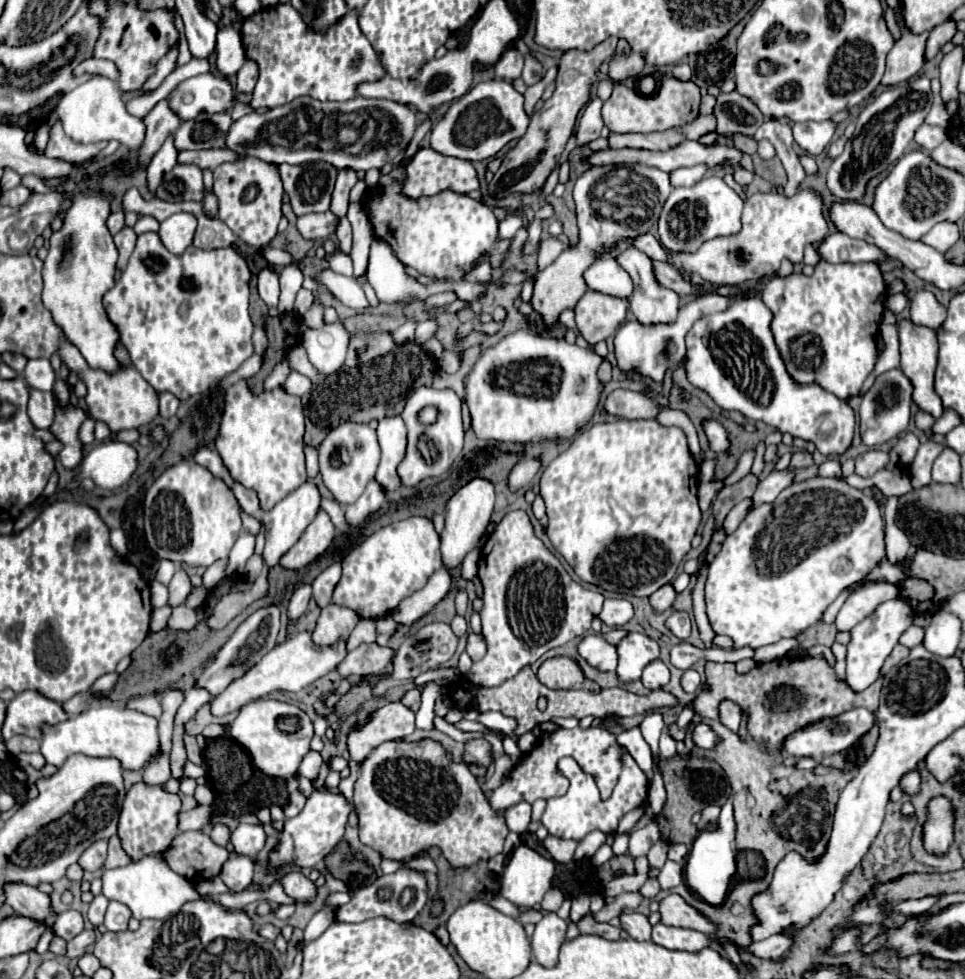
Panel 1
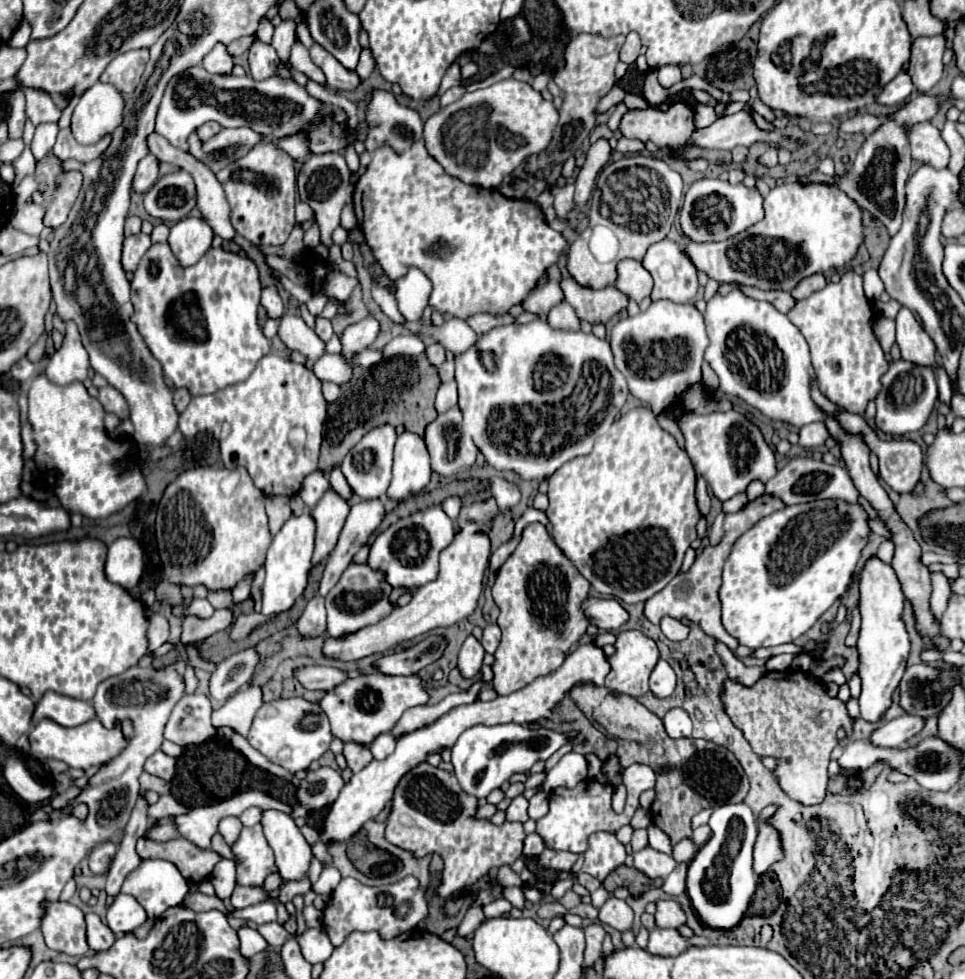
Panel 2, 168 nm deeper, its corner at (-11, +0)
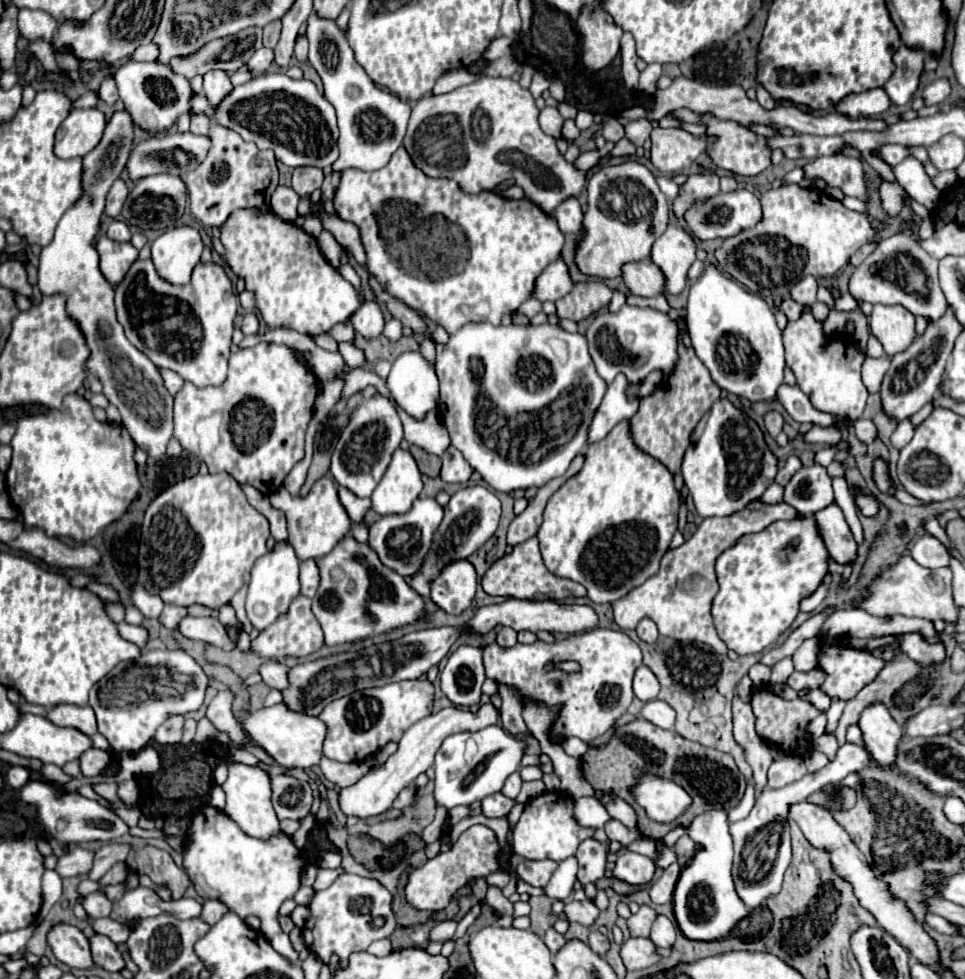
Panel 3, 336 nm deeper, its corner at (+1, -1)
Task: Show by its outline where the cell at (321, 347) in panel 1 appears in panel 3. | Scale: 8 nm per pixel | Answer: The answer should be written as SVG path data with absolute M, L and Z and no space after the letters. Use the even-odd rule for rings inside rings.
M365 301L361 305L361 309L351 317L351 323L359 335L363 335L367 339L379 337L383 331L383 325L385 325L381 305L377 301Z

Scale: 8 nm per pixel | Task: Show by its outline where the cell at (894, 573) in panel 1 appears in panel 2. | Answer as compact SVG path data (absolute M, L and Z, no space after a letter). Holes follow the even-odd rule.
M883 540L881 546L879 546L879 550L877 550L877 558L883 560L885 564L891 564L893 556L895 556L895 546L893 546L893 542L891 542L891 540Z

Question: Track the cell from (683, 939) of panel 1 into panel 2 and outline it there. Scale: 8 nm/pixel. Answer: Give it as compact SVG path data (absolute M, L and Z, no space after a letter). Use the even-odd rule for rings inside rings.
M653 928L647 950L659 956L679 956L689 948L689 938L675 928Z

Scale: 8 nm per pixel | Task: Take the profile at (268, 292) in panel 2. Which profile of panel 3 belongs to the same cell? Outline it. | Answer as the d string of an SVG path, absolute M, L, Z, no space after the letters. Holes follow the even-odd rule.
M251 313L251 315L245 315L243 325L241 325L243 335L255 335L257 329L259 329L259 319L257 319L257 315L253 315L253 313Z

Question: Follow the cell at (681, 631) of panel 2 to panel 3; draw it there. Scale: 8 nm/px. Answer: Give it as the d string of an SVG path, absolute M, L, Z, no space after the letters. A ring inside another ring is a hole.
M641 619L641 621L639 621L639 625L635 627L635 631L637 631L639 639L641 639L641 641L645 641L645 643L655 643L655 641L657 641L657 637L659 637L657 627L655 627L655 623L653 623L651 619Z

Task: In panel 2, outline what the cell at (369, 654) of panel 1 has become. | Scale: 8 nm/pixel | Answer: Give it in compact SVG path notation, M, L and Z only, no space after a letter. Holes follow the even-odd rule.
M307 666L297 672L297 680L307 688L307 690L331 690L343 680L347 680L347 672L333 668L333 666Z

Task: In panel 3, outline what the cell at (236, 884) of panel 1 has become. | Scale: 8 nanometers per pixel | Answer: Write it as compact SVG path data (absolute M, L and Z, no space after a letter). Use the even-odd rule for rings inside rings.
M209 899L209 901L203 903L203 913L199 915L199 919L205 921L209 927L213 927L225 913L227 913L227 907L221 901Z

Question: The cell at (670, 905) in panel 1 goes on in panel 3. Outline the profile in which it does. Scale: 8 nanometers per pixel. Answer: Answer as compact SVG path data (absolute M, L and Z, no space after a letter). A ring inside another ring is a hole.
M643 905L639 909L639 913L631 915L627 919L627 927L629 927L631 937L649 937L649 931L651 931L651 925L653 925L655 917L657 917L657 913L647 905Z

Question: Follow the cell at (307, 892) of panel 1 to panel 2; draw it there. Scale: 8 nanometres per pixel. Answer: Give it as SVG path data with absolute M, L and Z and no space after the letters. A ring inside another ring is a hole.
M279 810L263 812L263 830L269 846L275 852L275 864L283 880L303 880L311 866L311 848L295 822Z

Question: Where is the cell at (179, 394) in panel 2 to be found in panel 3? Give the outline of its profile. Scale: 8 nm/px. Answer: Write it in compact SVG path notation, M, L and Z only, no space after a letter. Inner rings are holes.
M159 369L159 373L161 373L161 377L163 377L163 381L165 381L165 387L167 387L167 391L171 393L171 395L175 395L181 387L183 387L183 379L175 373L175 371L169 371L169 369Z

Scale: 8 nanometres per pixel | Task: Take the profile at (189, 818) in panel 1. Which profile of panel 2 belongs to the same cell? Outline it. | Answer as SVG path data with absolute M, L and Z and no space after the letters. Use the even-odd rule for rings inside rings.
M171 816L167 824L155 828L155 830L149 830L145 836L151 838L151 840L159 840L159 842L167 842L167 840L177 838L179 836L179 830L177 830L177 824L175 824L175 816Z

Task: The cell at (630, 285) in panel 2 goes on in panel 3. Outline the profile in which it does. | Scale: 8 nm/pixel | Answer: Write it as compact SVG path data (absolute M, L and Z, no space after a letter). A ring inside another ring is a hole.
M651 261L627 263L623 267L623 279L627 289L639 297L665 295L665 277L661 269Z

